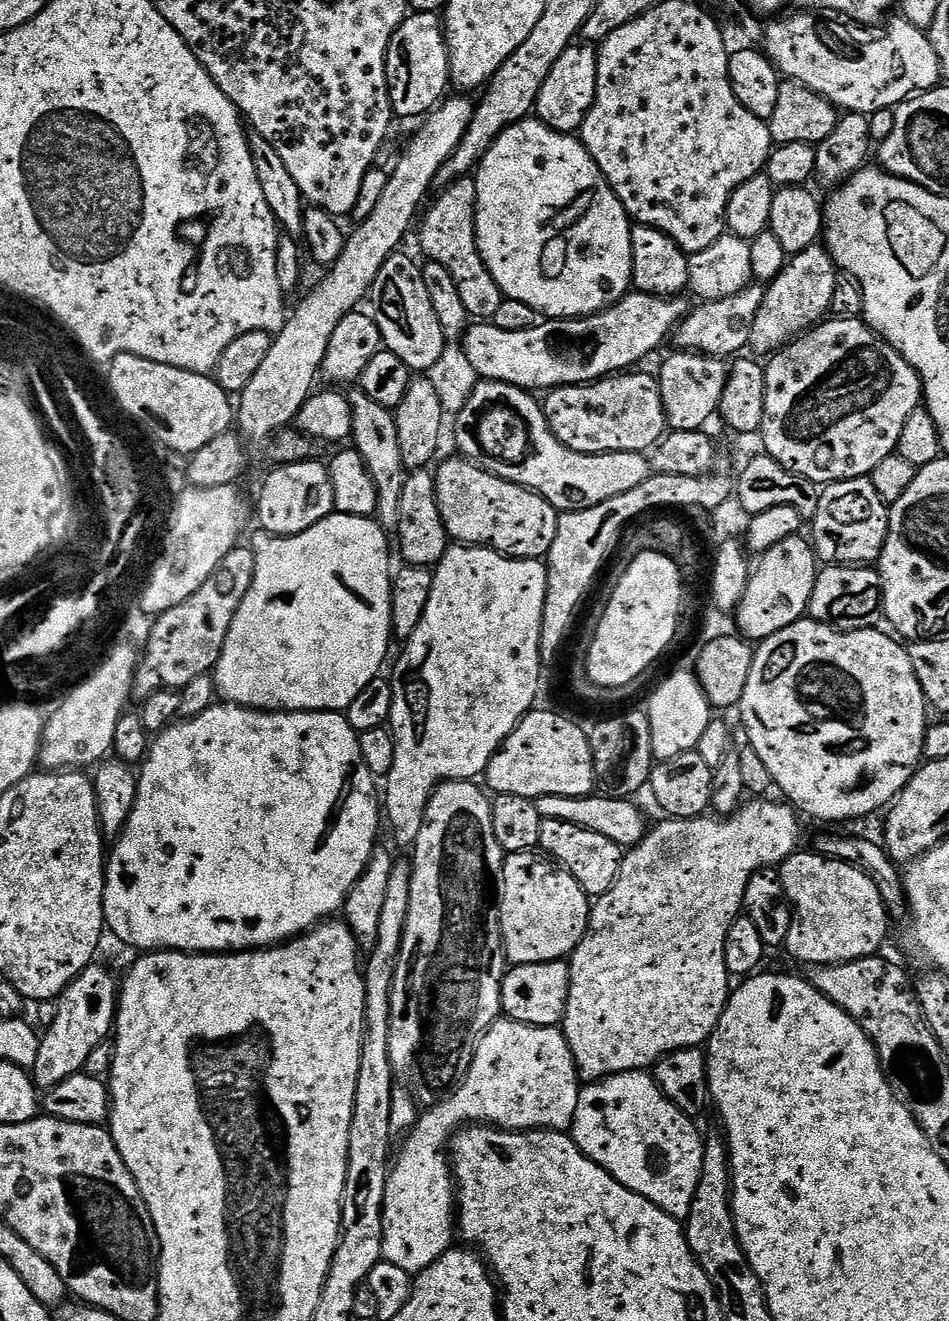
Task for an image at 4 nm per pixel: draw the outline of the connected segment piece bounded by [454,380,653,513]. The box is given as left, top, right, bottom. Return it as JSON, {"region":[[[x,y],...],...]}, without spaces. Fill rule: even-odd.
{"region":[[[480,380],[466,406],[454,416],[454,422],[456,444],[460,447],[461,457],[479,464],[490,474],[501,476],[503,480],[537,492],[546,498],[546,502],[554,505],[559,513],[590,510],[590,506],[598,506],[618,494],[626,494],[626,490],[634,490],[634,486],[642,486],[642,482],[653,475],[649,457],[643,452],[607,452],[601,456],[587,456],[562,446],[562,442],[558,442],[550,430],[541,401],[533,393],[518,386]],[[499,416],[512,424],[516,431],[512,456],[488,456],[487,450],[480,445],[480,428],[494,423]]]}

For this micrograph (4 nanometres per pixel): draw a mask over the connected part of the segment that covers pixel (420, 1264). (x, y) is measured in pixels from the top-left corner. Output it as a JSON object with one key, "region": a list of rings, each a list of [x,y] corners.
{"region":[[[497,1018],[477,1042],[464,1083],[419,1113],[419,1120],[391,1161],[382,1214],[383,1259],[418,1274],[453,1247],[458,1188],[452,1175],[450,1145],[461,1128],[480,1125],[513,1132],[568,1132],[578,1110],[581,1087],[572,1051],[559,1027],[539,1028]]]}

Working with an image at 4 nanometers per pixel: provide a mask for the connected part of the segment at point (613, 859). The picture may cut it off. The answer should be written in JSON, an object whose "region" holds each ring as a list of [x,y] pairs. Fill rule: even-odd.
{"region":[[[542,819],[538,848],[545,857],[551,858],[571,874],[590,898],[606,894],[614,886],[622,870],[625,854],[625,849],[618,842],[610,842],[610,838],[605,838],[603,834],[594,834],[594,830],[586,830],[561,820]]]}

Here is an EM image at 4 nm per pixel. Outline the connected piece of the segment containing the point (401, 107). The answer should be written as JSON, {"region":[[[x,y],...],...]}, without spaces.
{"region":[[[413,11],[405,16],[404,21],[398,26],[398,30],[390,38],[388,47],[388,93],[393,113],[397,117],[427,117],[445,99],[444,91],[449,91],[449,88],[448,44],[444,40],[444,26],[441,17],[434,12]]]}

